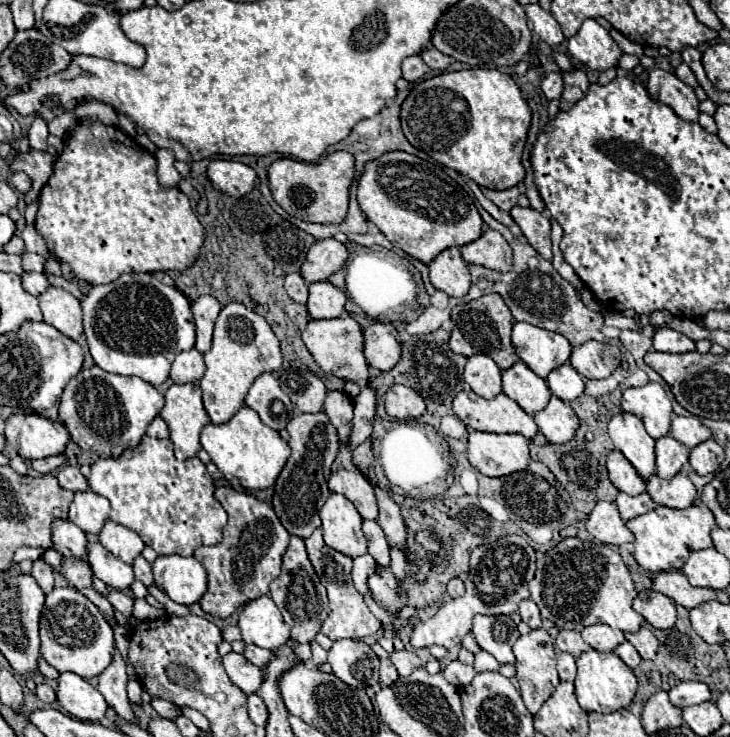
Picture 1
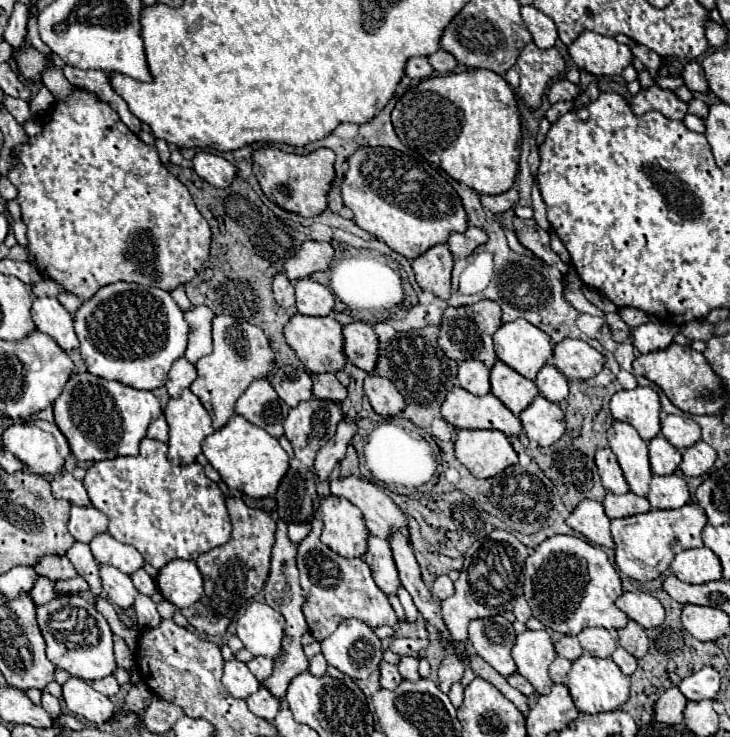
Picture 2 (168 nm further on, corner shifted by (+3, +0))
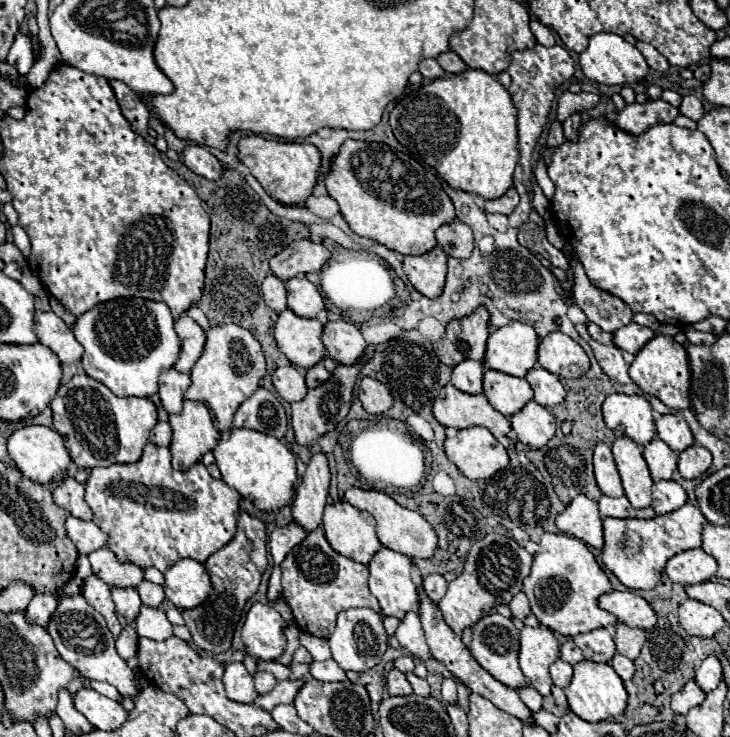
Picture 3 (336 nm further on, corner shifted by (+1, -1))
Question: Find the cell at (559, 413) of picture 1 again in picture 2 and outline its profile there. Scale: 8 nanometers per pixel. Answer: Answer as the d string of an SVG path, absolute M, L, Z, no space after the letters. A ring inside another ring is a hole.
M542 395L520 413L520 421L528 439L536 441L540 447L554 445L566 431L564 411Z

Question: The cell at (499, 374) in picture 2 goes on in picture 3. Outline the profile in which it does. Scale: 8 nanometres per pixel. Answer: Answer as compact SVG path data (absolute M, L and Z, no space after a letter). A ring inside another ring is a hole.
M484 372L484 396L504 416L512 416L524 408L534 396L530 384L524 378L516 378L504 372Z

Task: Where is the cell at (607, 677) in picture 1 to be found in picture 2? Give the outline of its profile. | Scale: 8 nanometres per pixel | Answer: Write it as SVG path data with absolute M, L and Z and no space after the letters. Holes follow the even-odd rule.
M584 653L576 661L572 661L572 669L568 673L568 679L570 679L568 681L570 695L582 713L614 711L620 705L624 705L630 695L630 677L626 677L610 657L602 659L602 657L594 657L590 653Z

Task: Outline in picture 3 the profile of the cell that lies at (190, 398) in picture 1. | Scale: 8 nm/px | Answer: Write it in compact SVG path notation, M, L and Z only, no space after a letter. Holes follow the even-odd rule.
M186 400L182 414L170 416L170 426L174 430L170 444L172 468L176 470L186 470L200 462L220 440L220 432L212 424L212 414L202 402Z

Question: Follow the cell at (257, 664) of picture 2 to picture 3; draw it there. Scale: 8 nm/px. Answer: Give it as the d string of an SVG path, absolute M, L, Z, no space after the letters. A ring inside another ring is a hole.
M256 672L254 684L256 684L256 692L262 696L262 694L270 692L276 686L276 678L270 672Z

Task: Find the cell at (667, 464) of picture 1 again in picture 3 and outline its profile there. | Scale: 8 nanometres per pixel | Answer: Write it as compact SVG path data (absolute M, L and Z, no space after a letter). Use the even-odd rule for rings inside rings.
M654 438L652 442L648 442L644 446L644 460L650 468L652 480L670 480L672 472L676 470L678 464L678 454L674 450L670 450L668 444L664 444L660 438Z

